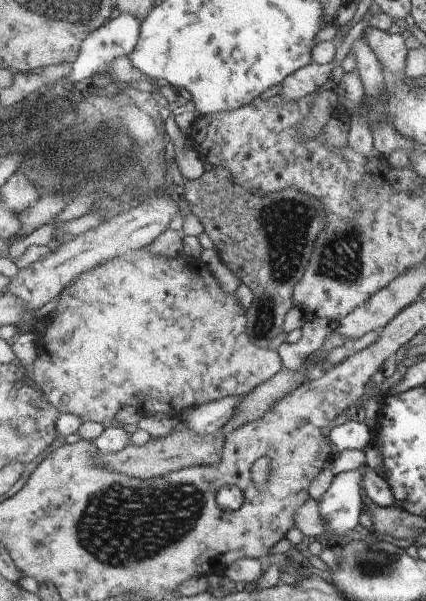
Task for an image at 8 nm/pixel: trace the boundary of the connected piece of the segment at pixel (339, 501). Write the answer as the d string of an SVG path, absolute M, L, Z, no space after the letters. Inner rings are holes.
M367 464L357 469L341 472L333 478L329 489L318 501L320 516L328 523L321 540L332 546L335 537L347 535L351 529L359 529L361 509L367 508L364 479L368 472Z

